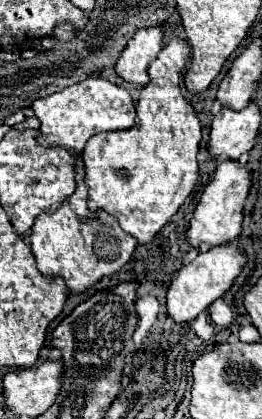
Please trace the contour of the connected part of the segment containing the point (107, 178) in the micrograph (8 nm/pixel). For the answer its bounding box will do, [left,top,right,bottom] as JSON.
[83,37,201,243]

